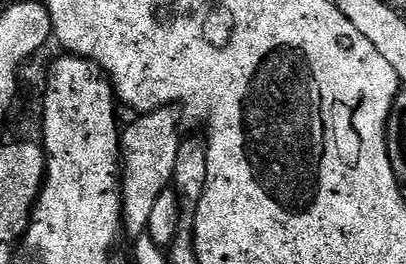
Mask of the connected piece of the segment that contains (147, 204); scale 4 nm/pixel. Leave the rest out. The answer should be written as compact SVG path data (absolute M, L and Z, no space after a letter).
M163 108L160 110L147 110L139 113L138 118L130 127L123 129L120 134L122 143L122 217L124 219L124 230L127 235L137 236L146 229L148 215L152 212L156 199L160 192L171 189L176 172L176 156L178 155L178 114L174 108Z

